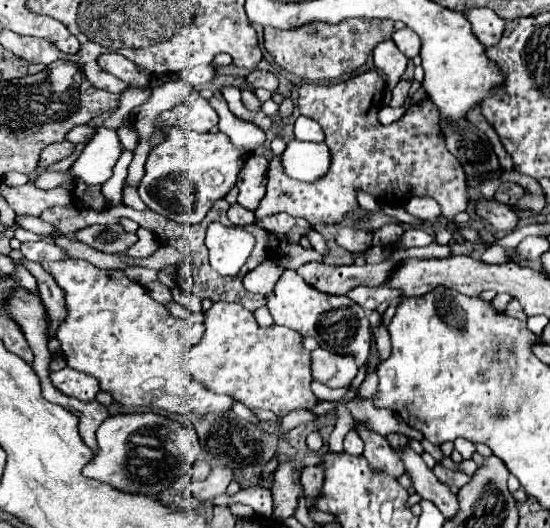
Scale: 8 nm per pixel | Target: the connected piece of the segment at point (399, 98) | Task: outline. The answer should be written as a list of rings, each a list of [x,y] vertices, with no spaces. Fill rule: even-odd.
[[[400,81],[400,83],[392,89],[390,107],[404,107],[406,101],[408,101],[408,91],[410,91],[410,81]]]

